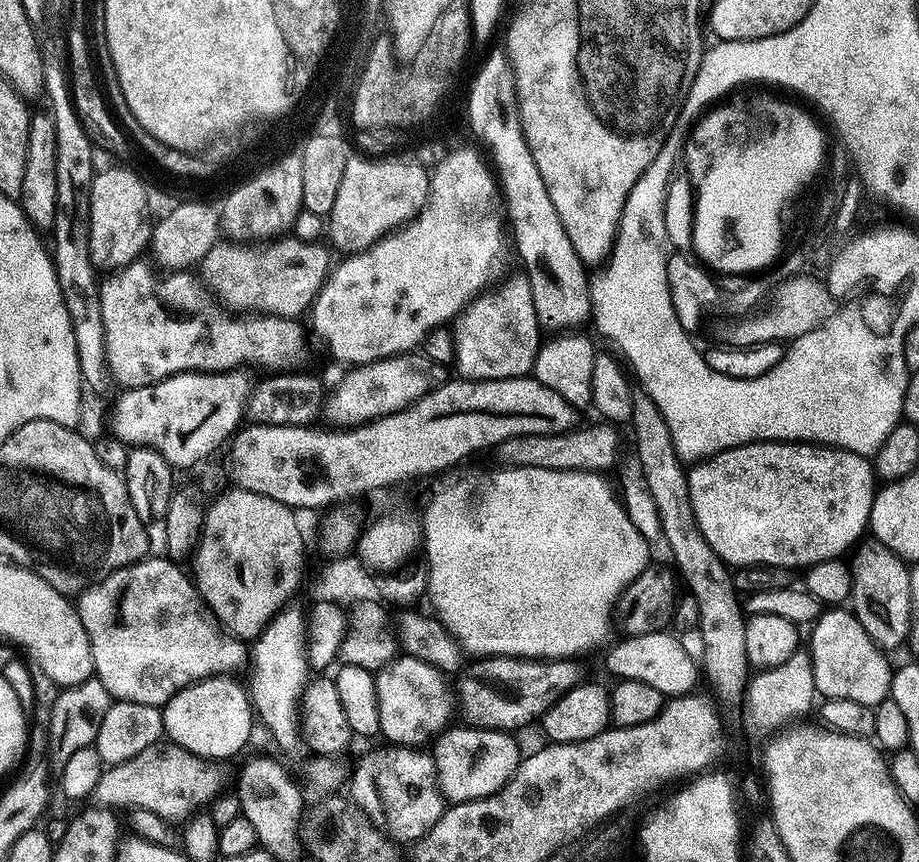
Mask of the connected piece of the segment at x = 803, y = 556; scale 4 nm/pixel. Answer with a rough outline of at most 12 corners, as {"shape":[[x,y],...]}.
{"shape":[[743,444],[688,472],[729,566],[808,570],[869,531],[869,457]]}

